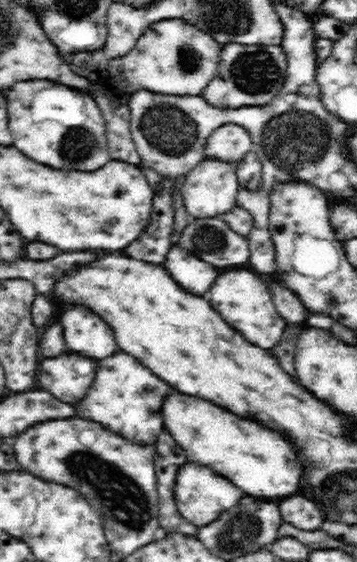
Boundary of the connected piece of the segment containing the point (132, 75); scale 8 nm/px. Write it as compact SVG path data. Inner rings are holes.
M182 18L160 20L150 24L139 37L126 56L112 58L107 62L106 72L110 73L111 85L122 93L146 89L169 95L200 95L216 76L223 45L196 25Z

